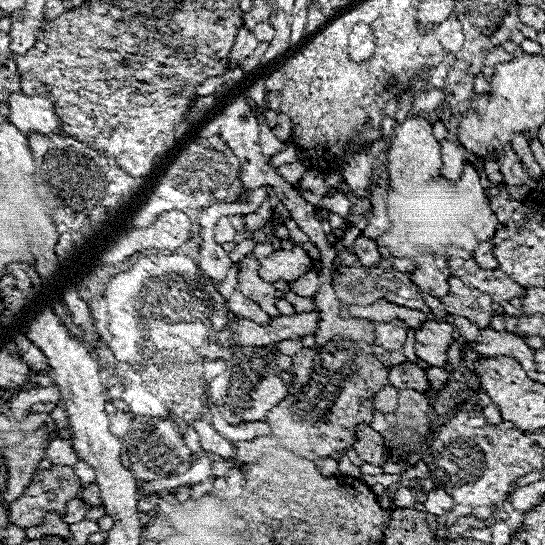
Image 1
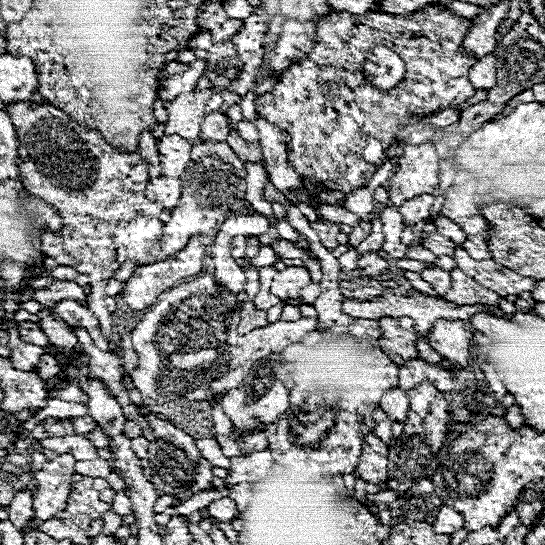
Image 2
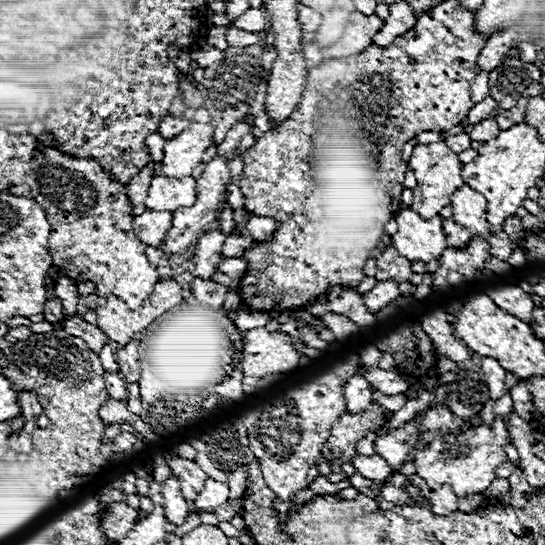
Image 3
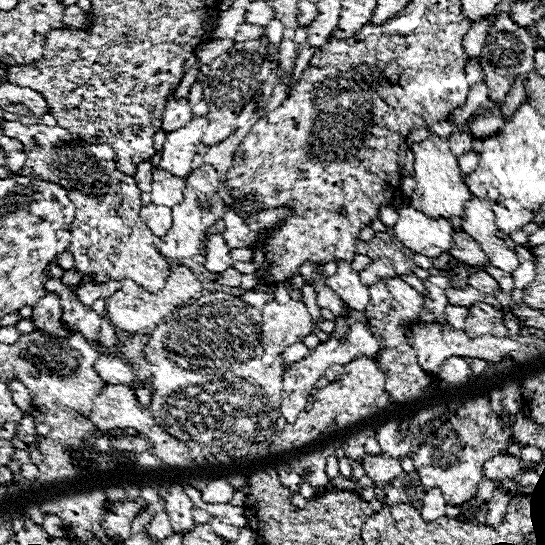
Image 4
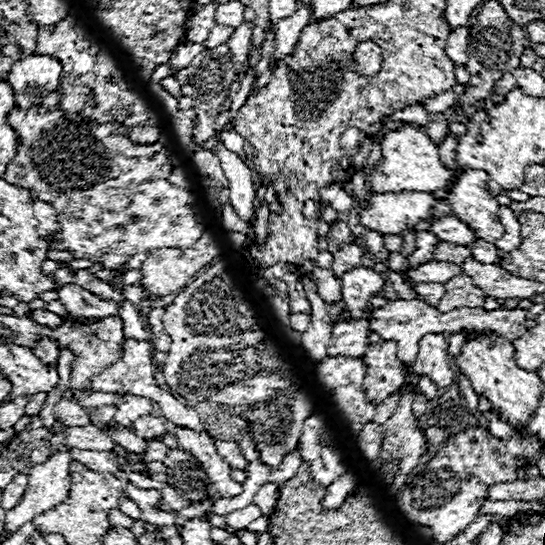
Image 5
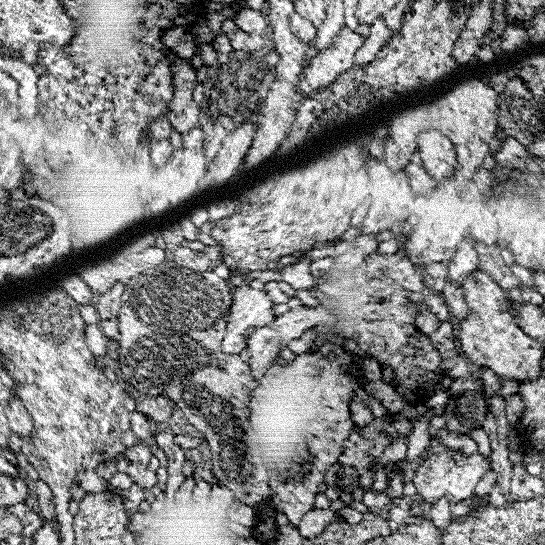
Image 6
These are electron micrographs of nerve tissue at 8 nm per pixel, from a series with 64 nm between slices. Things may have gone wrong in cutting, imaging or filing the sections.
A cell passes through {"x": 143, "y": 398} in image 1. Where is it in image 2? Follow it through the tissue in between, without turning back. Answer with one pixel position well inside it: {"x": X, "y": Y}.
{"x": 164, "y": 431}

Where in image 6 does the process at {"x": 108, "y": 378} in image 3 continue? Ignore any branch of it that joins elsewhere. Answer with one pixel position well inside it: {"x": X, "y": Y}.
{"x": 96, "y": 338}

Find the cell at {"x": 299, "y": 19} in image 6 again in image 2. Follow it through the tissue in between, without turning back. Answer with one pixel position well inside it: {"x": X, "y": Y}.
{"x": 293, "y": 5}

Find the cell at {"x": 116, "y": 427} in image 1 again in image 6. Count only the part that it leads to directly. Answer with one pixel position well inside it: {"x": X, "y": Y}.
{"x": 141, "y": 453}

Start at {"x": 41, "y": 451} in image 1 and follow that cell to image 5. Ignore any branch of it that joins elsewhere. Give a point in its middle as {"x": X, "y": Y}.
{"x": 49, "y": 480}

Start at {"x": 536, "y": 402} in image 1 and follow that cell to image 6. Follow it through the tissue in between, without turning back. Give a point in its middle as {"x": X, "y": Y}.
{"x": 492, "y": 337}

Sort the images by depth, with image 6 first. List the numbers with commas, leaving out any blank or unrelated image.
6, 3, 4, 5, 2, 1

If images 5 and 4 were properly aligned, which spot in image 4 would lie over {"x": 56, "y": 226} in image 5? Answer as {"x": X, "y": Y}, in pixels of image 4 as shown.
{"x": 71, "y": 224}

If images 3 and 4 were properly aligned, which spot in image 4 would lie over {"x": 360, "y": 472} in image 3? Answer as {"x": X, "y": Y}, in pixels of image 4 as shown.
{"x": 371, "y": 474}

